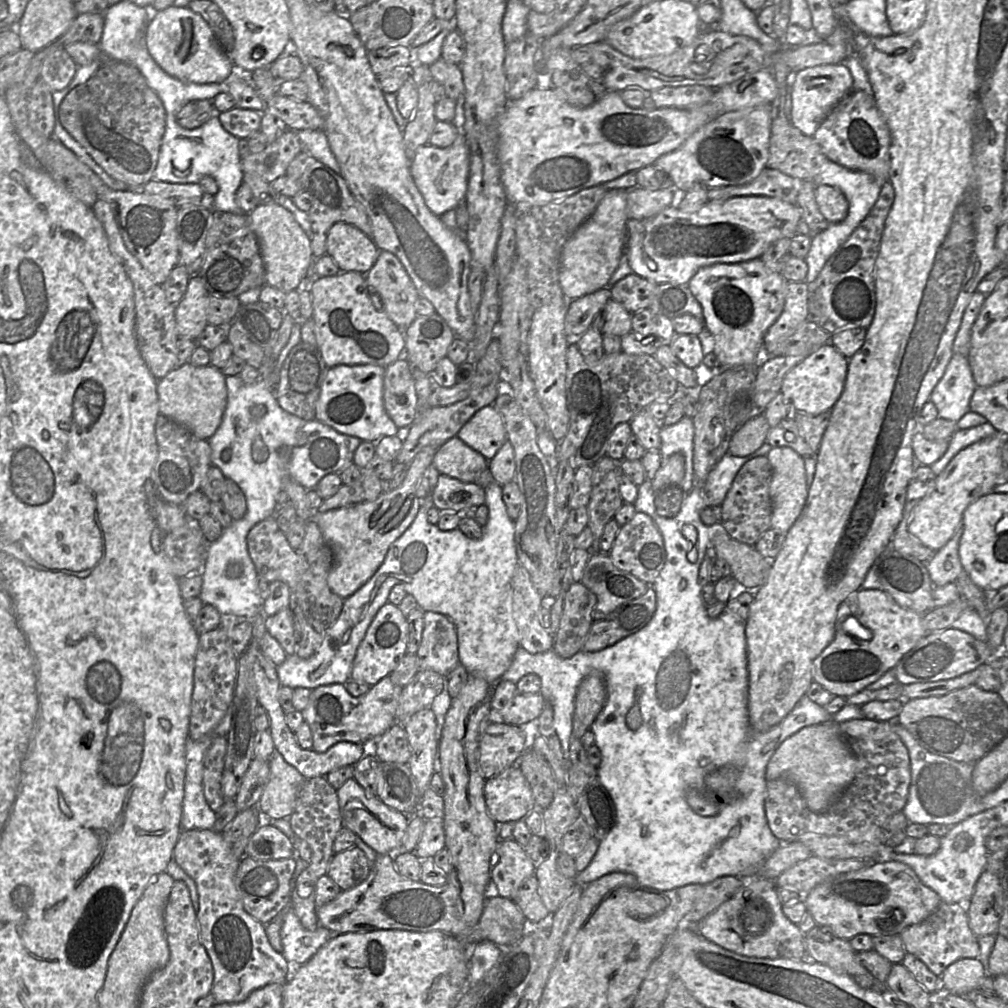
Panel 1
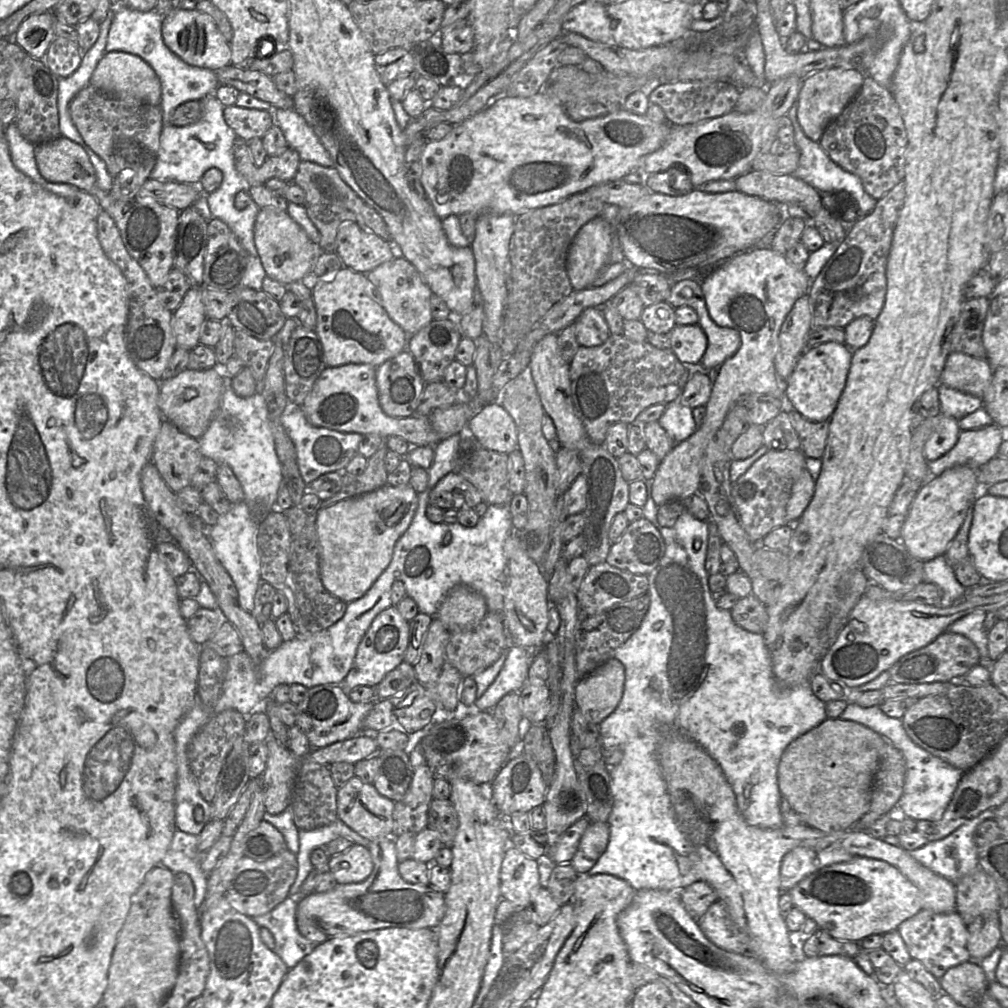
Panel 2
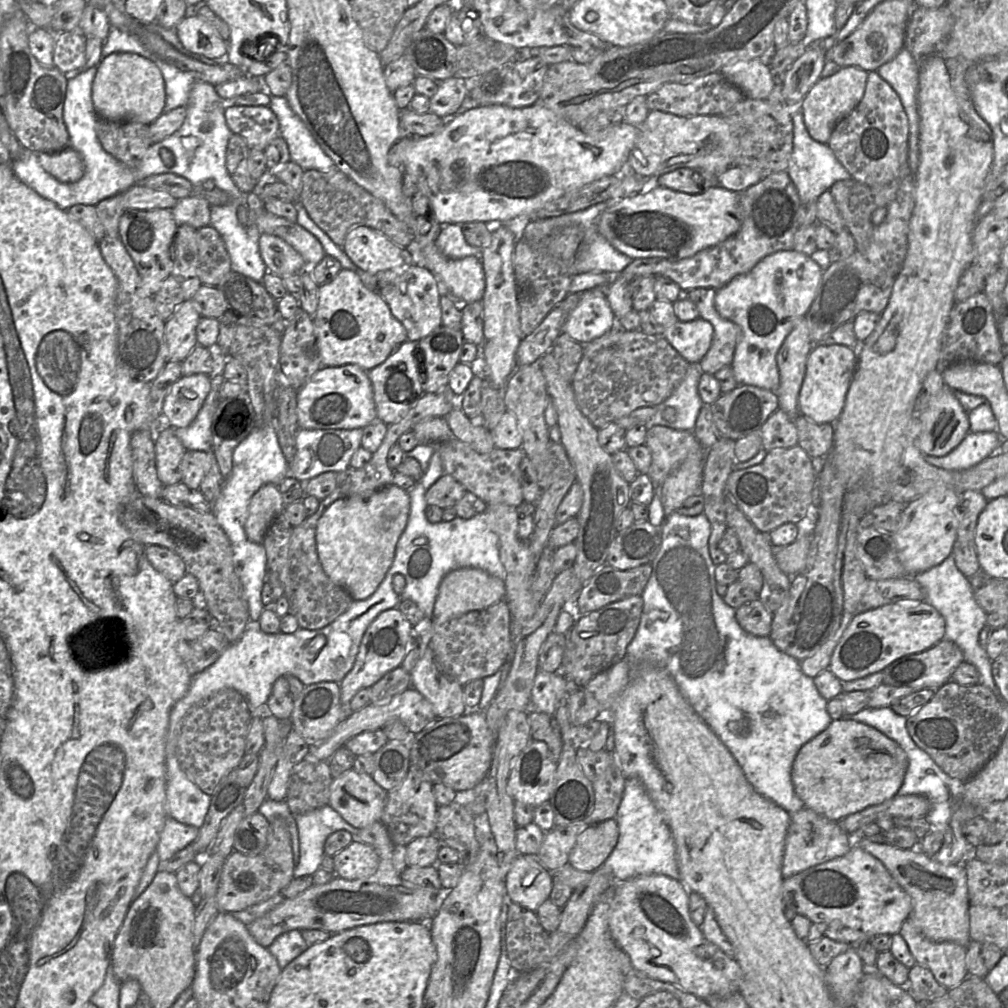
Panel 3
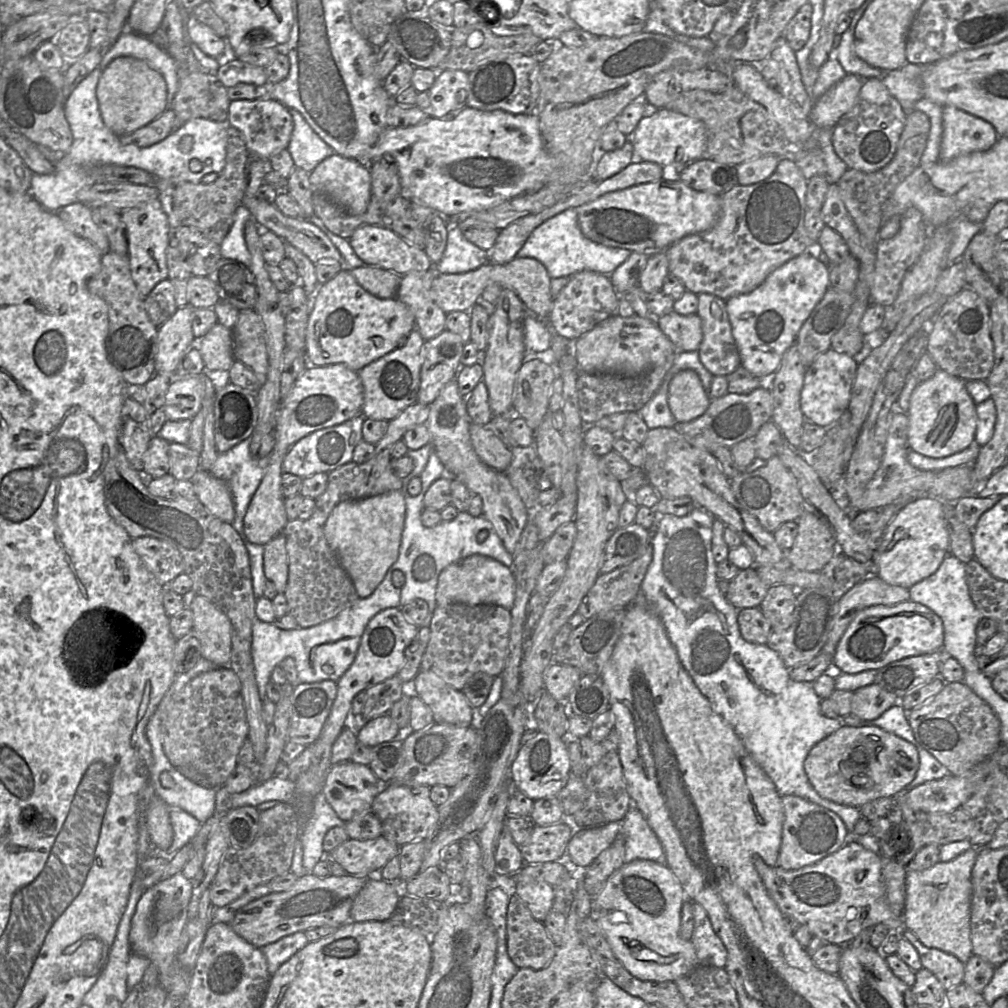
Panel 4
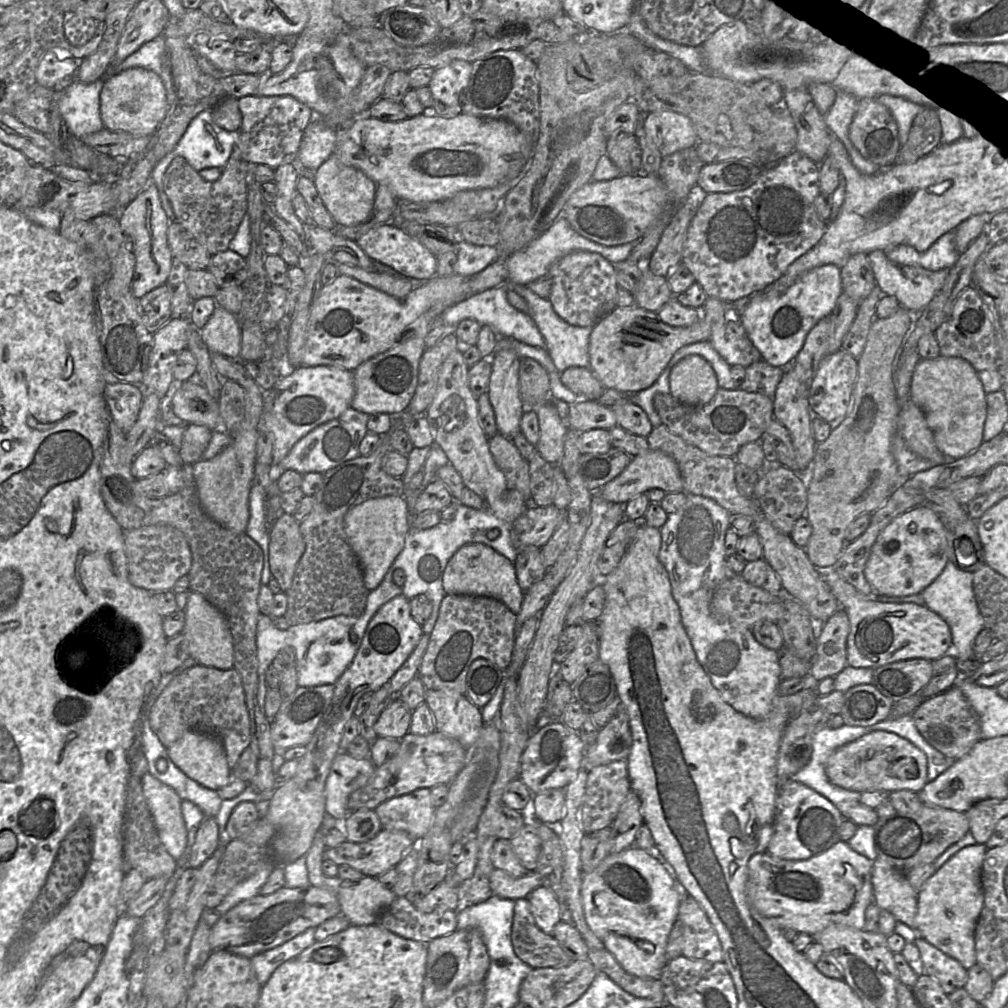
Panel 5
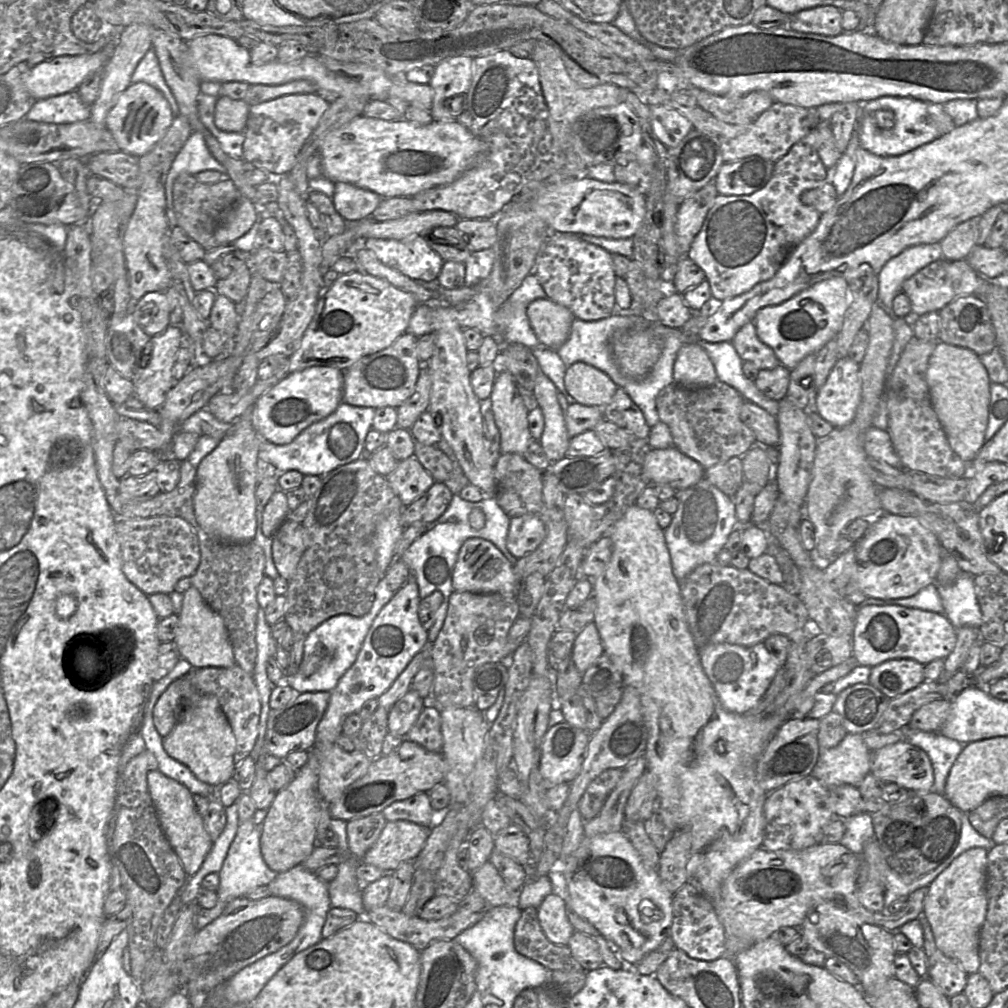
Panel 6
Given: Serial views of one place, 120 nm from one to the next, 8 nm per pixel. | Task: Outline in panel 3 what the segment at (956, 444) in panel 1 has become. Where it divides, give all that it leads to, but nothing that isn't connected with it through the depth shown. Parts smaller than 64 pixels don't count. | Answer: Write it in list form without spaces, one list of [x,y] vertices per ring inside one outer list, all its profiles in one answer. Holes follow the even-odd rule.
[[[997,431],[969,432],[962,442],[942,457],[924,456],[926,462],[949,471],[969,469],[1000,449],[1002,437]]]

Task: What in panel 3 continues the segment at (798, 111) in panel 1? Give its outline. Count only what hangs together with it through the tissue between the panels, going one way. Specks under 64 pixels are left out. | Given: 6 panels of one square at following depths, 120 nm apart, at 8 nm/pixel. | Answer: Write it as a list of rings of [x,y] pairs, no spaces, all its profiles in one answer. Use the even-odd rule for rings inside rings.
[[[841,67],[836,73],[820,78],[799,104],[809,135],[817,142],[827,144],[836,123],[847,116],[863,97],[867,72],[861,68]]]

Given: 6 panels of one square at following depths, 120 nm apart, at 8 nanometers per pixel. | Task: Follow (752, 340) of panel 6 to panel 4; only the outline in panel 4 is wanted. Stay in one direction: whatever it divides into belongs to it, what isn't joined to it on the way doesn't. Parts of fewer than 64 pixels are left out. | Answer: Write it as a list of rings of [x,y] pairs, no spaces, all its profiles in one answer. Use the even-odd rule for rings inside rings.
[[[708,293],[698,294],[696,314],[701,320],[703,339],[699,359],[713,376],[728,376],[741,366],[725,300]]]

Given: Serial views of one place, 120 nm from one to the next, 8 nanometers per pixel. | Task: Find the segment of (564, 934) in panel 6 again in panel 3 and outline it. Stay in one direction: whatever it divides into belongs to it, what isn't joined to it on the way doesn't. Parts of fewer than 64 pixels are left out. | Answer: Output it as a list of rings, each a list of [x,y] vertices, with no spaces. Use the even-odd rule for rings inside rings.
[[[518,854],[505,875],[505,890],[509,901],[535,913],[550,898],[552,885],[551,872],[537,856]]]

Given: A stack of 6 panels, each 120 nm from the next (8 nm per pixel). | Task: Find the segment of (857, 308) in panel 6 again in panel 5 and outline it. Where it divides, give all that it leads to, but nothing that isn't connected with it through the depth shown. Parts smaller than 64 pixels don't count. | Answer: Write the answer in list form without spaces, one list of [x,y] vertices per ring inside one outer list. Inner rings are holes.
[[[857,253],[840,269],[842,289],[858,305],[876,285],[867,254]]]

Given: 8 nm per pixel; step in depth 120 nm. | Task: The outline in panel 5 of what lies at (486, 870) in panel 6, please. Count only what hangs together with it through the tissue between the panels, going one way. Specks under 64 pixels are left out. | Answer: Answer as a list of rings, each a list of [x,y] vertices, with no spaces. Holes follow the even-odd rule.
[[[494,868],[490,875],[493,895],[514,901],[528,897],[541,885],[541,876],[536,871],[528,871],[522,877],[515,878],[503,870]]]

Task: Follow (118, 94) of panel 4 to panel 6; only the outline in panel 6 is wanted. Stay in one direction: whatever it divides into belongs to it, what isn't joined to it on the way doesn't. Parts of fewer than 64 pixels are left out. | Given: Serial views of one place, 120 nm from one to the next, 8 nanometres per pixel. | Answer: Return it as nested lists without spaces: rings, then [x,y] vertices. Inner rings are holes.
[[[144,82],[131,83],[117,98],[107,114],[105,126],[112,133],[119,149],[135,156],[149,152],[163,138],[174,119],[163,94]]]

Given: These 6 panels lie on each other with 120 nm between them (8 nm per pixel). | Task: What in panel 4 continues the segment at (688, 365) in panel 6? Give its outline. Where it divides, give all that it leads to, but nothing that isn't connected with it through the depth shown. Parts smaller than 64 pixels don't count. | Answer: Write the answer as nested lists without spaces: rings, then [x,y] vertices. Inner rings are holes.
[[[687,369],[677,373],[670,381],[668,403],[676,421],[684,423],[703,415],[711,403],[711,397],[699,375]]]

